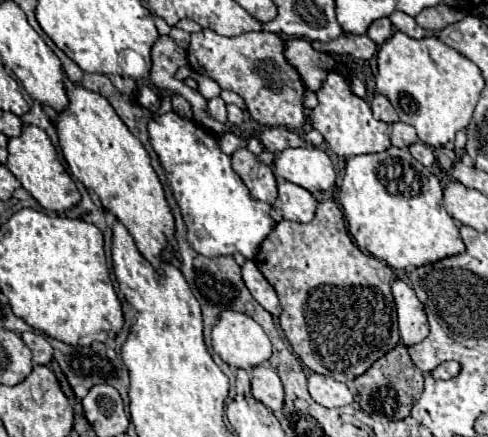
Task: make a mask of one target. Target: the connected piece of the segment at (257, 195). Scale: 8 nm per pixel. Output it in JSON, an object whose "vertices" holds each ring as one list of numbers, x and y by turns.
{"vertices":[[239,148,231,154,233,170,239,174,243,184,249,188,253,200,261,200,273,204,277,200,277,182,273,170,255,160,247,148]]}

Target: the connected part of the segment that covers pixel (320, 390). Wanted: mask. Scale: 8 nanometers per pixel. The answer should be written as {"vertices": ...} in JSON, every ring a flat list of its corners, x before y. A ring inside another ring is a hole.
{"vertices":[[323,374,309,376,309,394,317,404,327,408,349,406,353,402,353,392,347,388,347,384]]}

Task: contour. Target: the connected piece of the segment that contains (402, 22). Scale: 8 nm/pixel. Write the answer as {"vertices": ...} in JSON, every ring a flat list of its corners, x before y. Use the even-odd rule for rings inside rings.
{"vertices":[[393,12,393,14,389,16,389,20,393,22,393,26,395,26,397,30,405,32,405,34,411,36,411,38,425,38,425,36,429,34,427,30,423,30,423,28,415,22,415,18,407,16,405,12]]}

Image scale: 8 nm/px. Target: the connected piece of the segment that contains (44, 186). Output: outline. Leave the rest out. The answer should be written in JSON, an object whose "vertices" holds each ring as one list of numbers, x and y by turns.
{"vertices":[[23,126,23,134,19,138,11,138,7,150,9,150,7,168,21,182,21,186,31,192,31,196,41,204,41,208,61,214,61,212,75,208,81,202,81,194,79,194,75,182,71,180,65,166,61,164,57,150,51,144,49,136,41,128]]}

